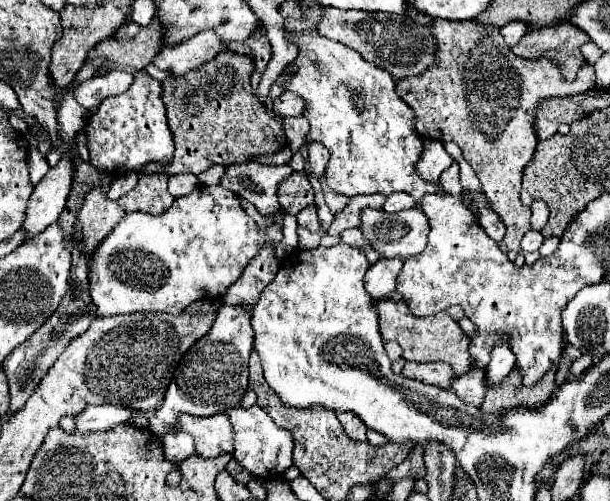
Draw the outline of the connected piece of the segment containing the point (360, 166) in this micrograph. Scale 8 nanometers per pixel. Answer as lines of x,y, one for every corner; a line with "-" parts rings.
289,33
289,37
293,37
293,41
299,45
299,57
293,63
297,67
297,73
293,77
279,75
277,81
285,85
287,91
293,91
295,95
301,95
307,101
305,117
311,123
307,141
309,143
319,141
331,153
331,159
325,169
327,185
335,193
347,197
355,197
359,193
391,195
403,191
415,199
415,205
421,205
425,193
445,195
439,183
429,183
417,175
415,165
423,153
423,139
419,131
415,131
415,115
411,107
405,105
405,101
395,91
395,81
391,79
391,75
381,67
363,61
357,51
351,51
349,47
325,39
317,33
303,33
303,35

